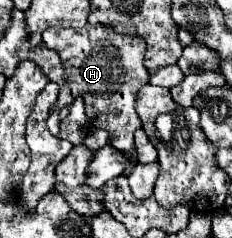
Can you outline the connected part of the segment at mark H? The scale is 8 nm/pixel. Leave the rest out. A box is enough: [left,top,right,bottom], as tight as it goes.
[42,25,150,155]

